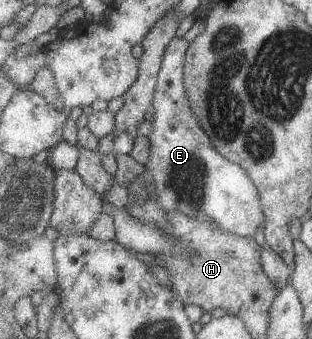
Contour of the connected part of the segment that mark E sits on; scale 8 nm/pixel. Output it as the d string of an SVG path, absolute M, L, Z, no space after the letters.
M183 36L173 37L164 46L150 118L153 130L148 135L152 151L145 166L154 178L156 193L166 211L182 212L192 222L197 214L203 213L220 229L240 237L252 238L264 222L257 189L240 166L229 162L215 149L194 115L184 86L183 68L187 50L188 43Z

